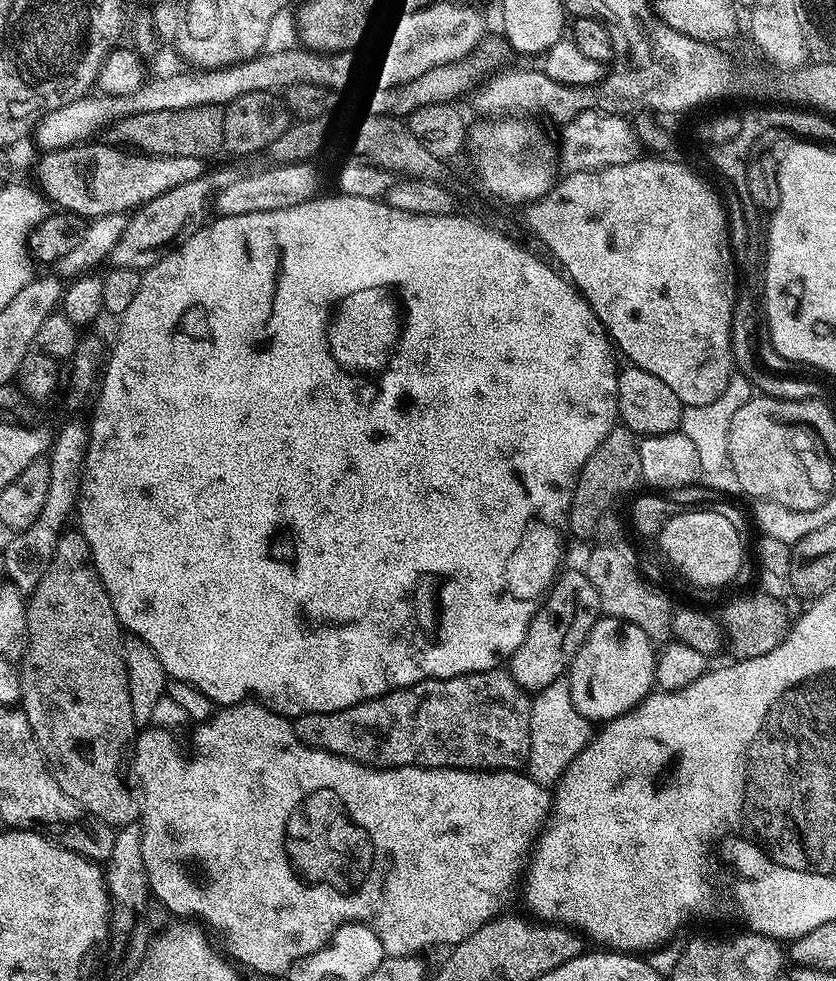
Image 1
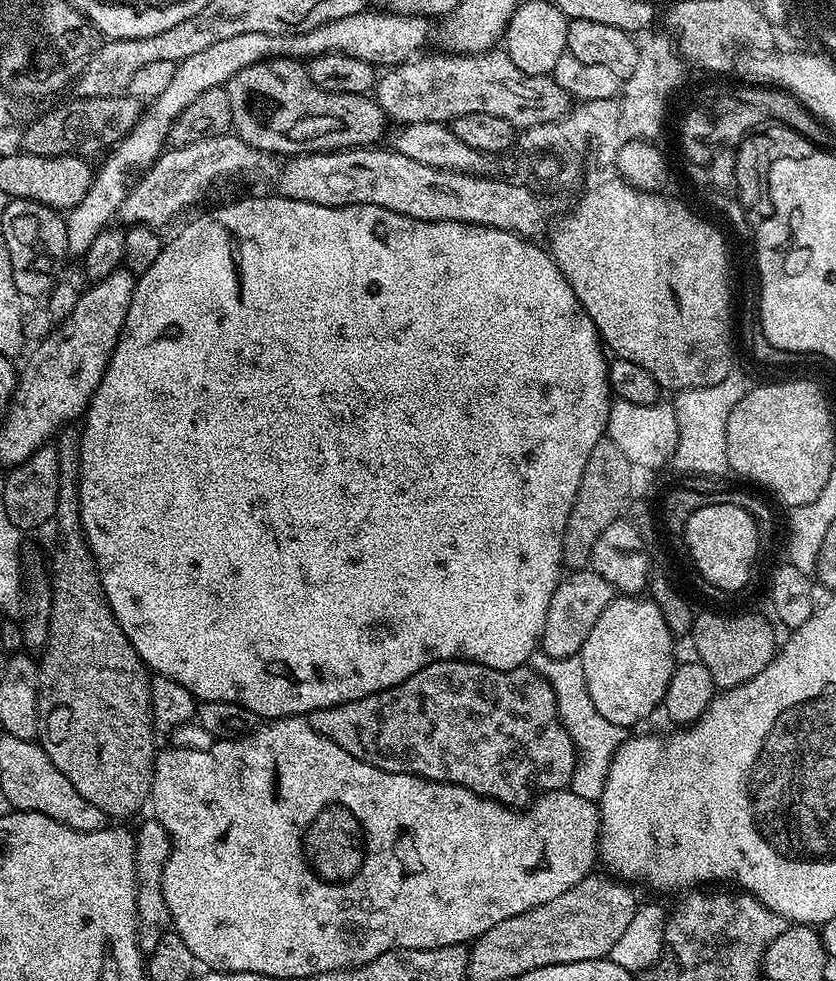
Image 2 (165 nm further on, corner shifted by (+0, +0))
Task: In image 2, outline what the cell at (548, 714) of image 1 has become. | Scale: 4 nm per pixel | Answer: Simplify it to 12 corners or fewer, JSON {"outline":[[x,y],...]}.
{"outline":[[537,650],[576,747],[570,791],[599,801],[625,729],[598,714],[579,656]]}

